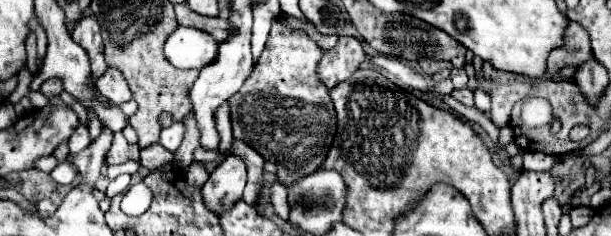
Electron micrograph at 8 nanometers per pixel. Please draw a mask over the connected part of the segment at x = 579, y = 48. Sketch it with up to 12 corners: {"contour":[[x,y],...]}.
{"contour":[[571,21],[565,47],[547,61],[549,79],[563,67],[583,65],[593,53],[589,33]]}

